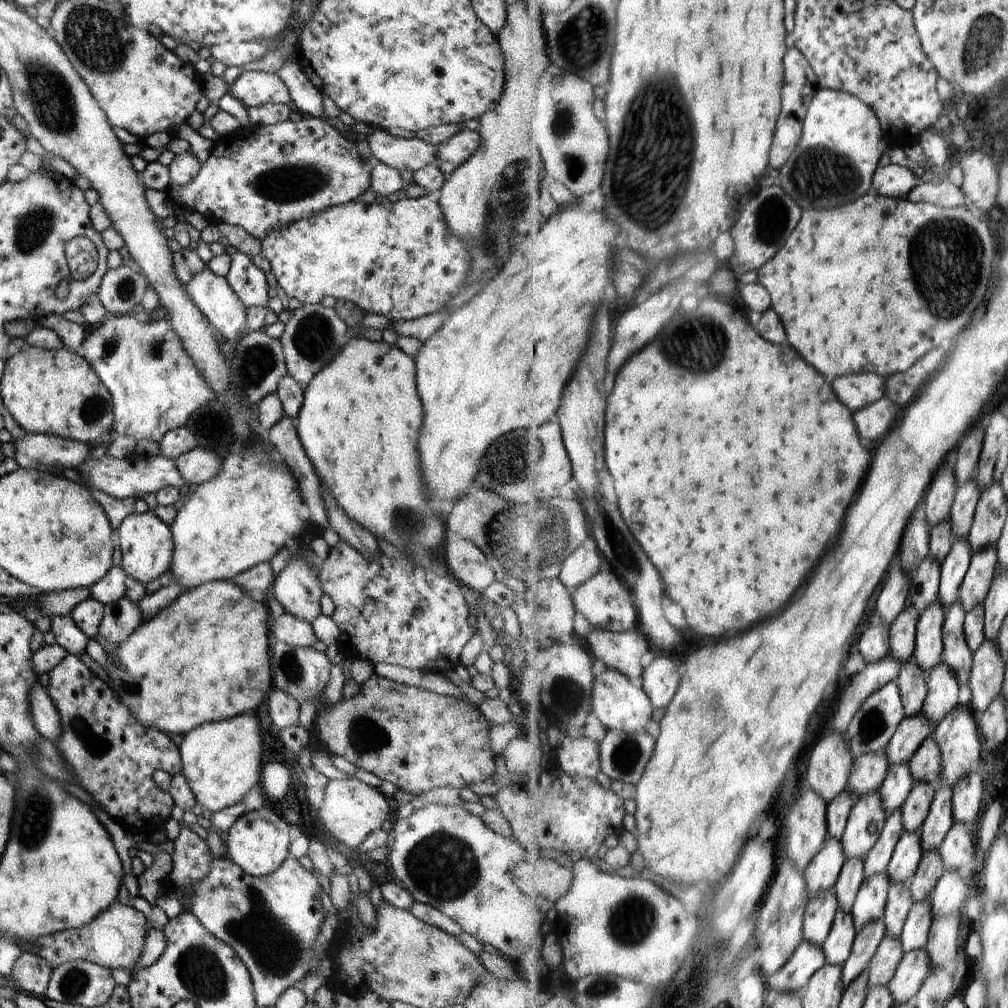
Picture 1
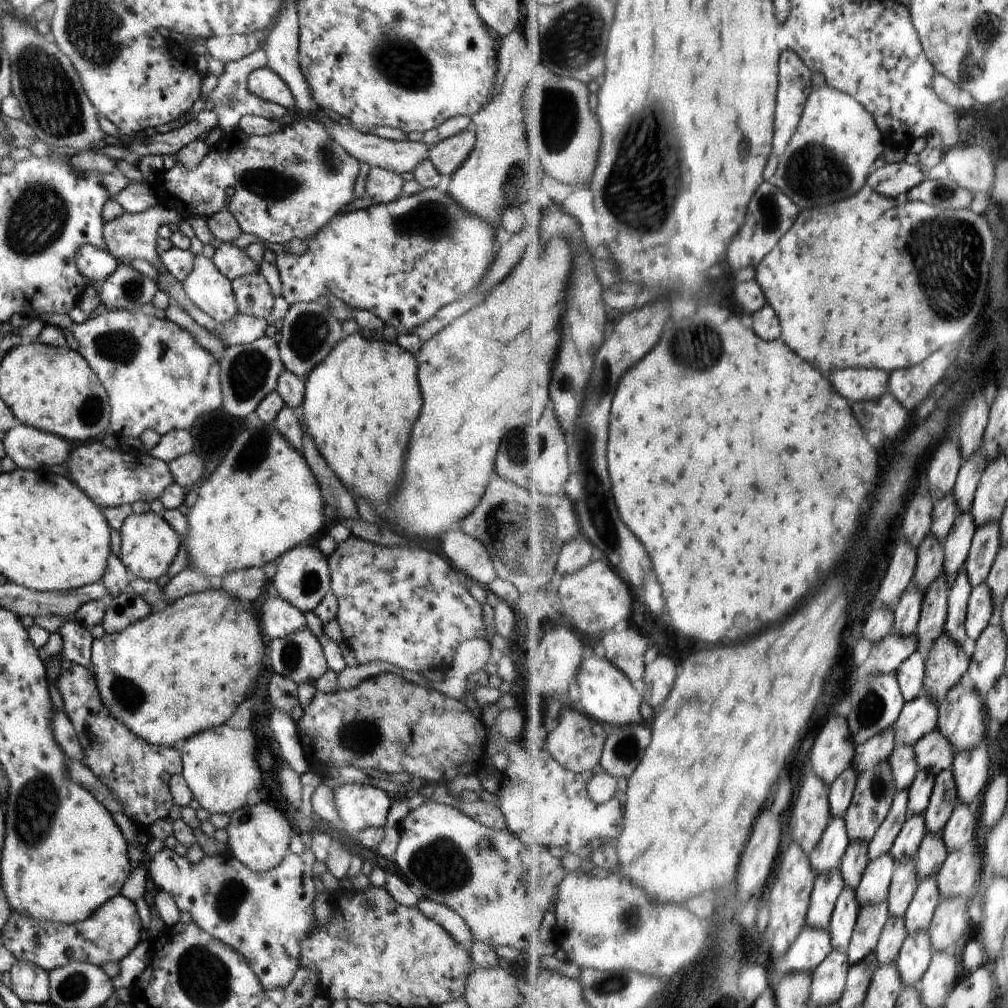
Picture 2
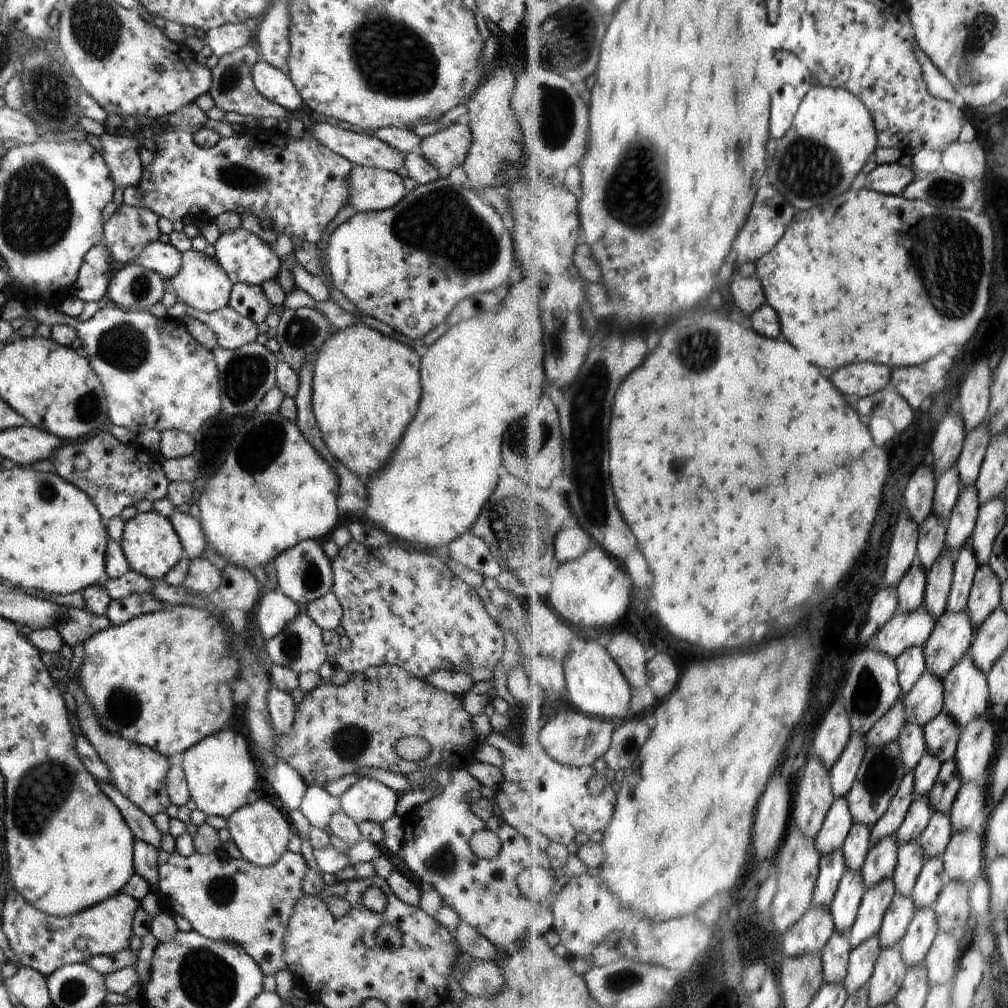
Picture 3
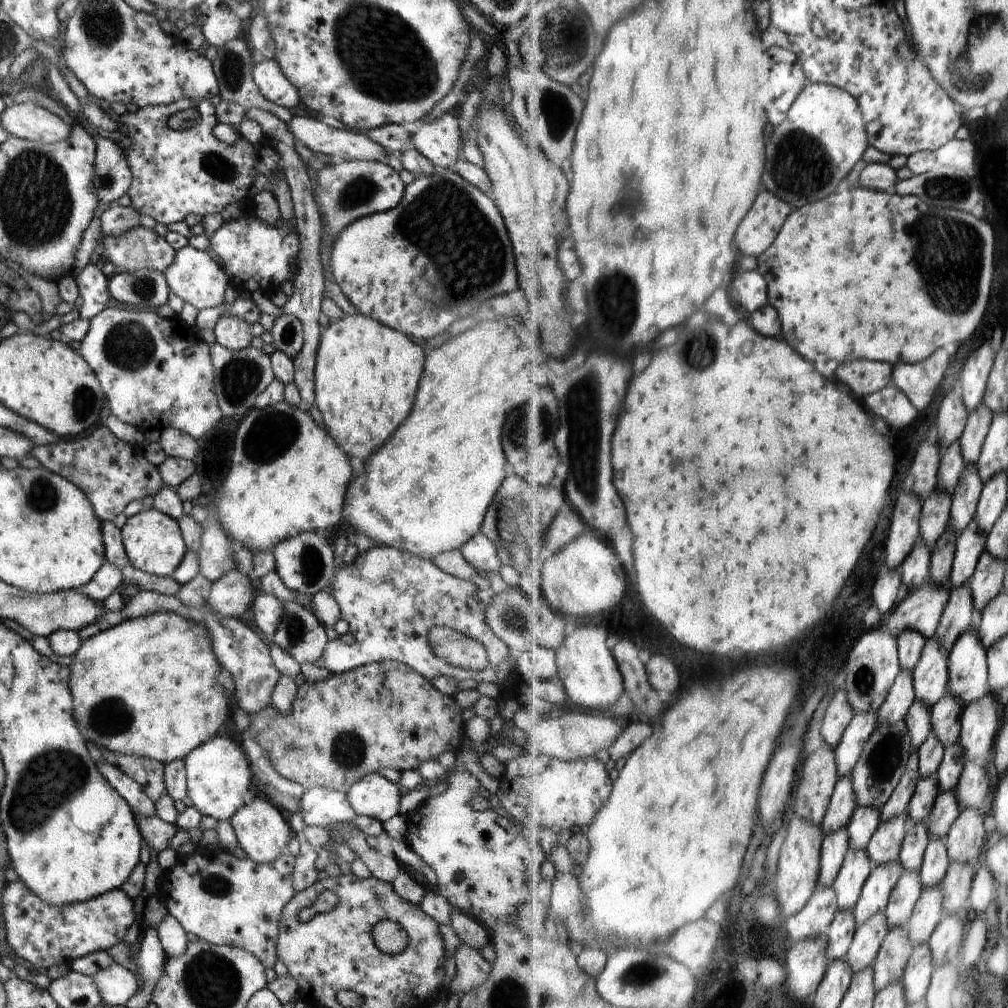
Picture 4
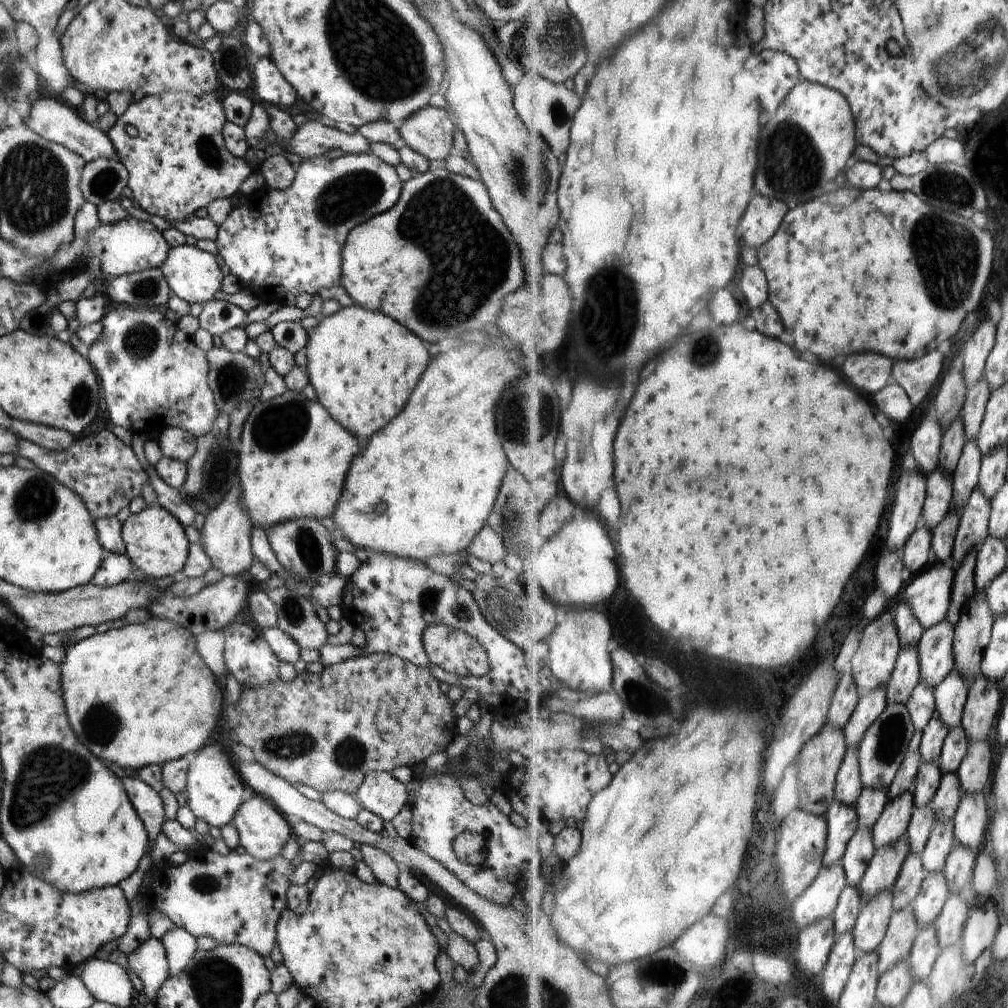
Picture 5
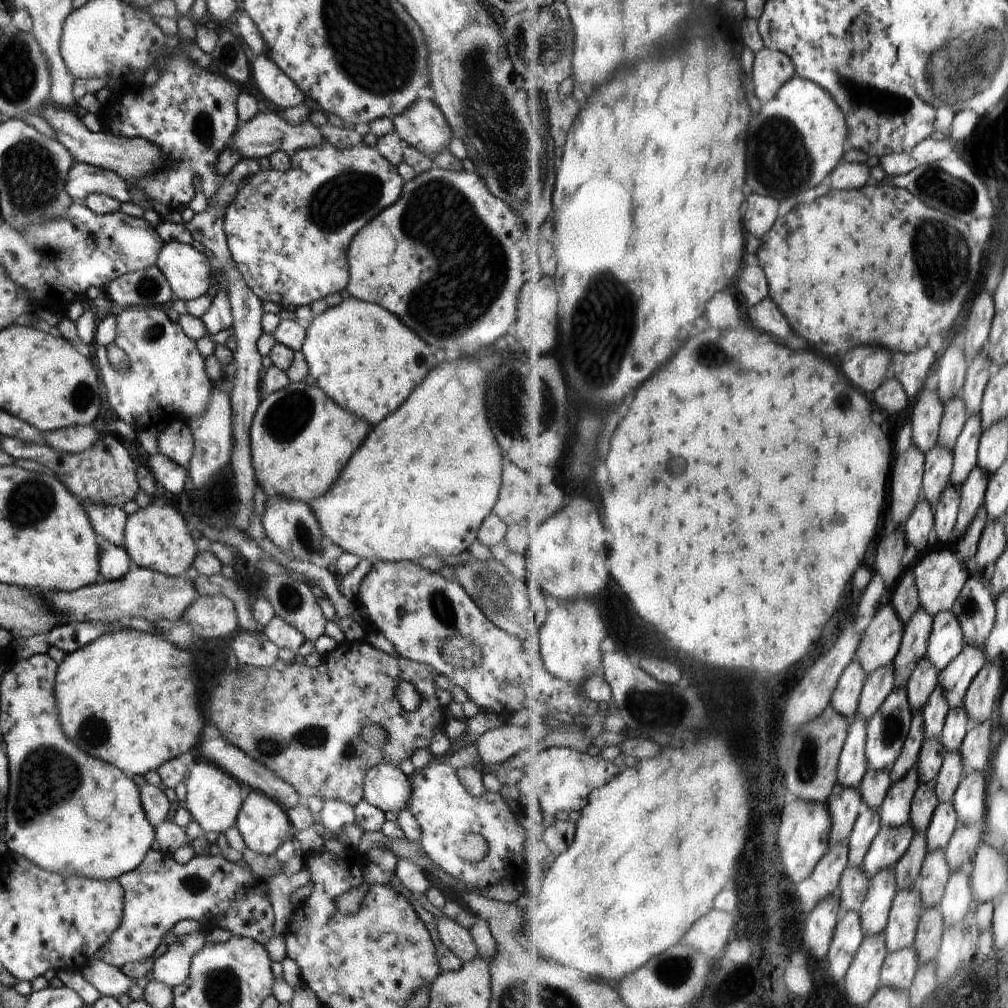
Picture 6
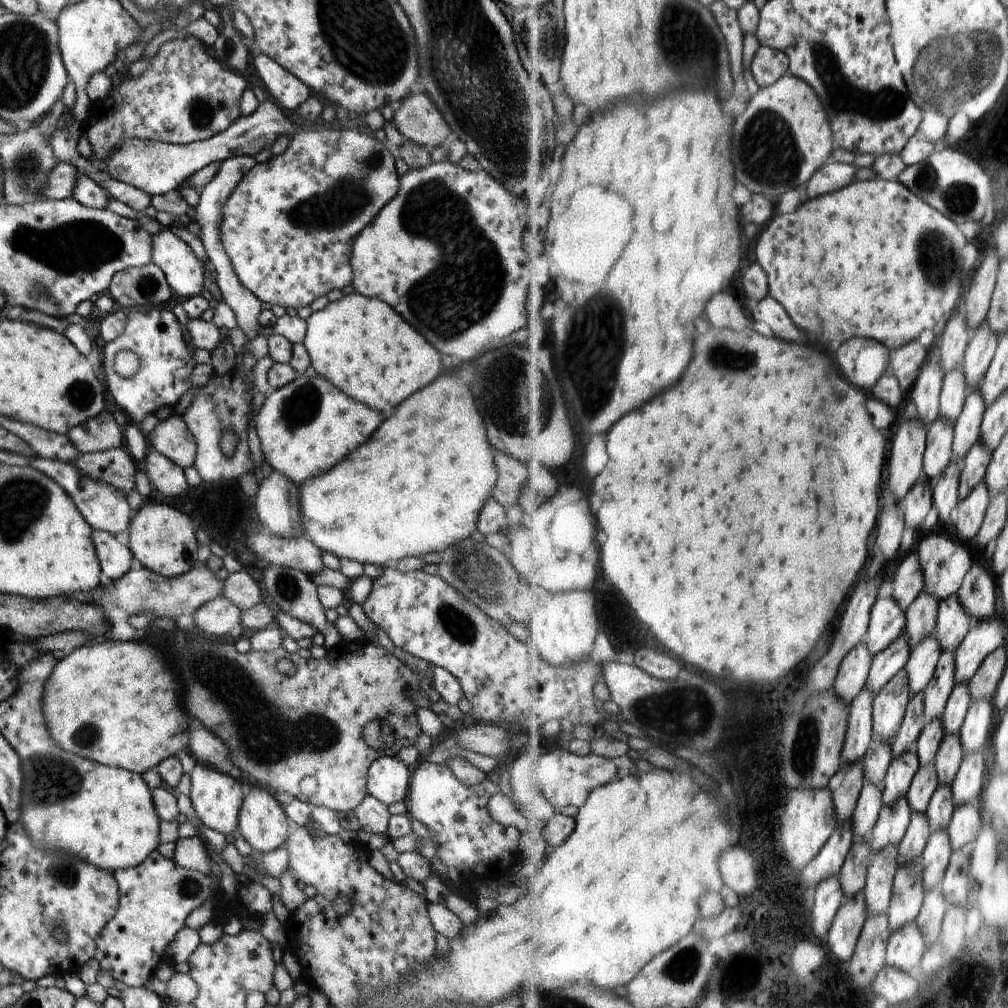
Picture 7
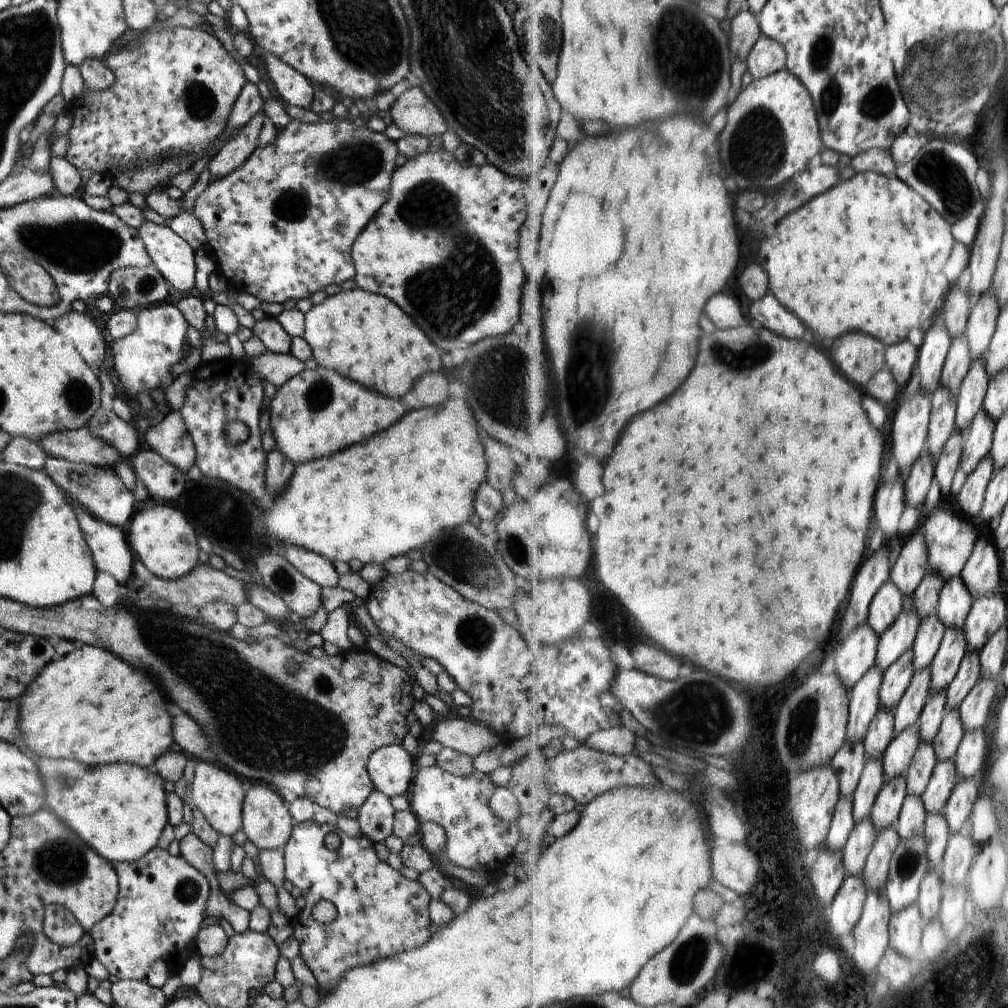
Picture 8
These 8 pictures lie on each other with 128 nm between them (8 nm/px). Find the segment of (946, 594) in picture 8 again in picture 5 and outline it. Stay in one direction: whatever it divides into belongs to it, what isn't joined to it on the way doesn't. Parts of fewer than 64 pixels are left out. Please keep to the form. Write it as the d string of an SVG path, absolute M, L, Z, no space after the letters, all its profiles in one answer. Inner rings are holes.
M948 620L925 632L920 641L921 678L938 688L956 669L956 627Z

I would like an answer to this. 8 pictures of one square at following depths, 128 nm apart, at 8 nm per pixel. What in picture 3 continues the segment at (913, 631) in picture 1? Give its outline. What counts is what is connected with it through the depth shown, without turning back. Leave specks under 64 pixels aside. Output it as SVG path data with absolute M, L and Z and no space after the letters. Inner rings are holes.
M918 557L914 566L898 586L900 609L905 613L913 613L923 609L926 602L928 568Z

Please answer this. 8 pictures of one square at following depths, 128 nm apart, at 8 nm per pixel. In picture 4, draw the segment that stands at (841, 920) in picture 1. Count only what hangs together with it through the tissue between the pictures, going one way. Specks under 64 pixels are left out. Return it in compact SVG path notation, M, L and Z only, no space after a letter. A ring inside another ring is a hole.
M850 849L835 884L842 910L855 912L874 869L867 850Z

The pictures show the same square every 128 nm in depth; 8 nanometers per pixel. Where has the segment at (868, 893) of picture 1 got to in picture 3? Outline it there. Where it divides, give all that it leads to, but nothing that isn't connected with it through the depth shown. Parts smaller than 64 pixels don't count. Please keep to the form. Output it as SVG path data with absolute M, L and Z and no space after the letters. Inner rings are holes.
M897 834L885 838L879 845L871 848L866 864L861 870L868 890L879 887L894 875L899 865L900 842Z

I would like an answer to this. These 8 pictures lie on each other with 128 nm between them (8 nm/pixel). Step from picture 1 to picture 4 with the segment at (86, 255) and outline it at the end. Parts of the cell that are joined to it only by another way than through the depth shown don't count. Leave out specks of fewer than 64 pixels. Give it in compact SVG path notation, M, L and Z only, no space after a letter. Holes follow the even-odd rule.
M88 263L74 280L83 300L79 316L90 320L105 309L110 298L108 270L104 265Z

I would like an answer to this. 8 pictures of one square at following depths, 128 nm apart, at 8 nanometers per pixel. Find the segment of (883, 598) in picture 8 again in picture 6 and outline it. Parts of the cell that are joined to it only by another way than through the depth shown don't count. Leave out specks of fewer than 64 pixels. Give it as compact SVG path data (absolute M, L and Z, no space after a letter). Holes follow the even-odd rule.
M881 603L857 654L869 676L896 663L905 639L905 629L894 604Z

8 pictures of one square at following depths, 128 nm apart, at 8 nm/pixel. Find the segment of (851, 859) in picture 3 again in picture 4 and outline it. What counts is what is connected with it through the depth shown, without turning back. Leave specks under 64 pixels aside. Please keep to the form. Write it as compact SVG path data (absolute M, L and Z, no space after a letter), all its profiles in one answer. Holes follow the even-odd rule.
M858 807L849 824L851 848L867 850L882 823L882 811L870 807Z

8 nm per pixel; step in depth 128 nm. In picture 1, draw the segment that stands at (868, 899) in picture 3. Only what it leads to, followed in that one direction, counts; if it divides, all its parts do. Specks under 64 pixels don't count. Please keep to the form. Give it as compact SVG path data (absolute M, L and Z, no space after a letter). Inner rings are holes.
M885 919L869 924L864 930L858 933L852 956L843 966L843 979L846 989L857 978L860 978L860 976L866 972L866 969L871 968L874 957L887 935Z

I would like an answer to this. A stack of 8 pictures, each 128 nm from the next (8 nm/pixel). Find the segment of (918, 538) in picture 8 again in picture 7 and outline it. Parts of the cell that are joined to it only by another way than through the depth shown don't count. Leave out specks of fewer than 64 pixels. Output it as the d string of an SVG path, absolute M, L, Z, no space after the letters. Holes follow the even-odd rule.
M916 548L901 558L889 591L908 613L909 608L915 604L926 588L925 574Z

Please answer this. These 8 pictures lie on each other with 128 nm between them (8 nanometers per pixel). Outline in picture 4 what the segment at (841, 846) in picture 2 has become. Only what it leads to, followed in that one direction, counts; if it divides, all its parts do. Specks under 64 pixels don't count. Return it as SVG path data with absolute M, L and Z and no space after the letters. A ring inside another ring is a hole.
M853 775L845 777L837 784L829 814L822 824L826 836L846 829L854 818L857 806L857 794L853 783Z

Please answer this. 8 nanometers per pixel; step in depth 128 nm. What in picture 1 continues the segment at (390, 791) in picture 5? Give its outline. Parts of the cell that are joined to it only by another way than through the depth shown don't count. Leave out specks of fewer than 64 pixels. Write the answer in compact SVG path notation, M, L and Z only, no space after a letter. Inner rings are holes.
M330 779L324 787L324 798L318 818L335 840L346 844L348 848L359 847L371 832L378 830L388 818L390 806L386 797L376 787L370 787L358 779Z

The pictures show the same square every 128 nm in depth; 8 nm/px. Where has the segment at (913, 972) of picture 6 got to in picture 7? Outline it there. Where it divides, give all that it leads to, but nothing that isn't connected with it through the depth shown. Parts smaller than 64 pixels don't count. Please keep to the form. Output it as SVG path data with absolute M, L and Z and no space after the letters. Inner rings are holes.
M915 921L901 931L893 932L888 945L888 965L899 968L905 973L912 972L923 962L927 949L924 933Z

